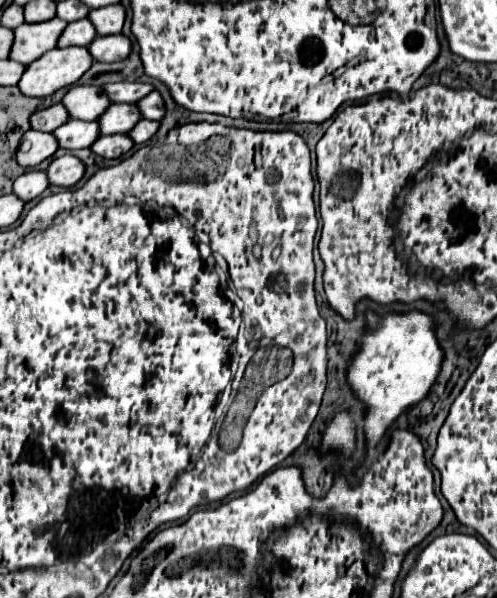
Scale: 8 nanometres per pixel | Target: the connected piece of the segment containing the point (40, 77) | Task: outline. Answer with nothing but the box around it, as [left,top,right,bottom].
[19,48,93,98]

